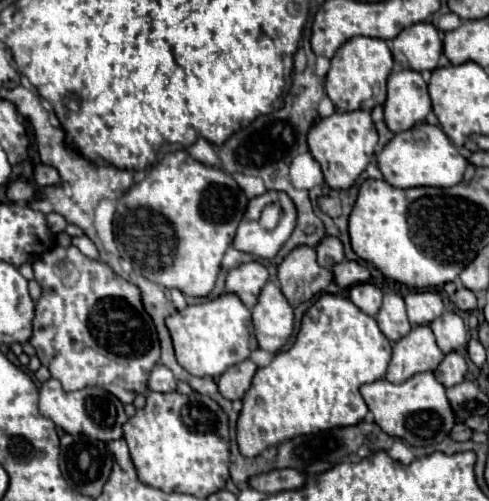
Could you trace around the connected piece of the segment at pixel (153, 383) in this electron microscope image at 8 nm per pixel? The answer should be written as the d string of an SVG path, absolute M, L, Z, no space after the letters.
M156 364L152 374L150 374L150 380L148 380L148 390L152 390L152 392L174 392L176 390L174 374L166 366Z

